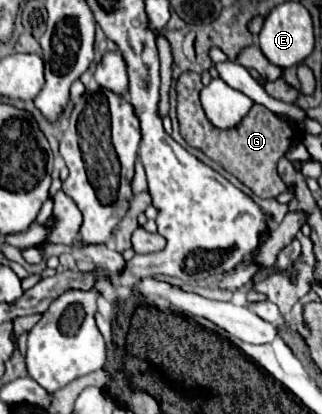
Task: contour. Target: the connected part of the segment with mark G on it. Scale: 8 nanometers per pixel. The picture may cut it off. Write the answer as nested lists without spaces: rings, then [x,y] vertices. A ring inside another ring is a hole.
[[[184,72],[178,78],[176,92],[178,92],[178,124],[180,124],[180,134],[182,138],[194,146],[200,148],[208,158],[218,162],[226,172],[236,176],[242,184],[246,184],[256,196],[260,198],[276,198],[278,194],[284,192],[284,182],[278,176],[278,160],[286,154],[286,150],[298,140],[296,130],[274,116],[268,108],[256,104],[248,116],[242,118],[242,122],[234,128],[220,130],[212,126],[210,120],[206,120],[204,110],[200,110],[200,94],[202,84],[200,84],[200,74],[196,72]]]

